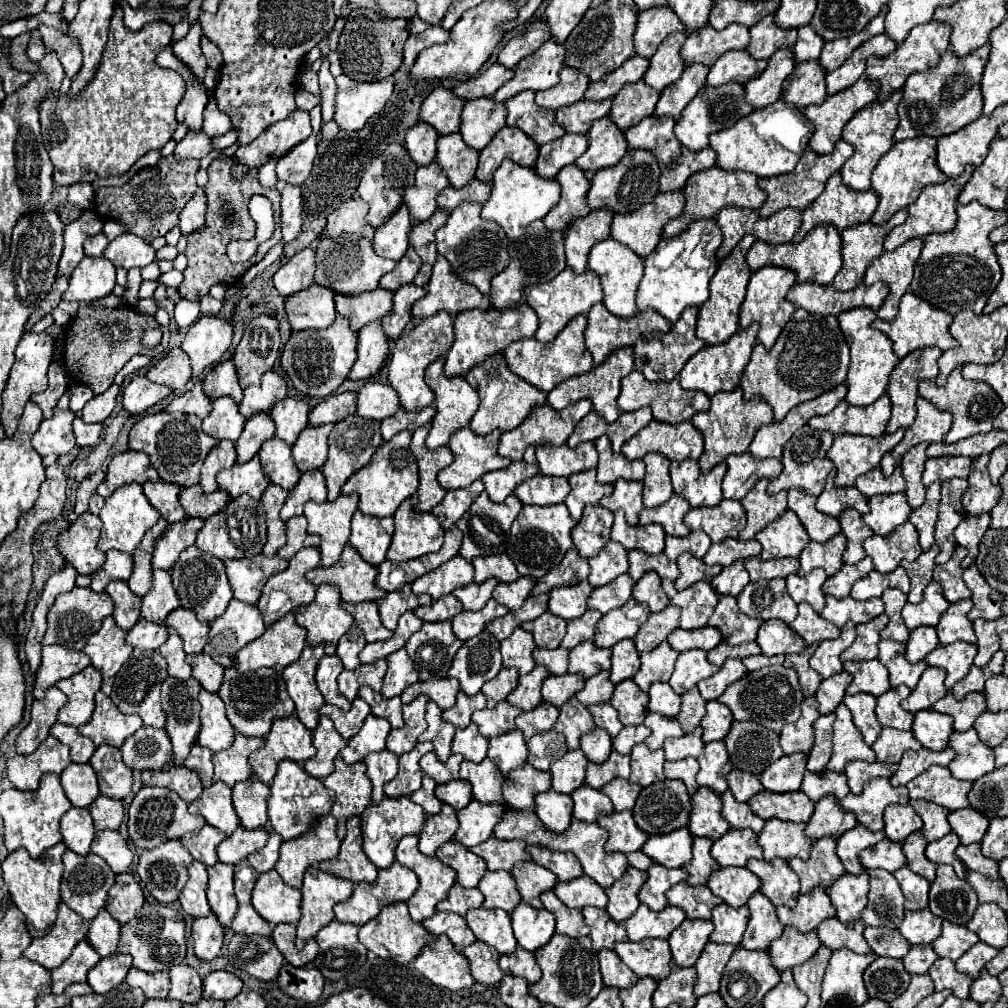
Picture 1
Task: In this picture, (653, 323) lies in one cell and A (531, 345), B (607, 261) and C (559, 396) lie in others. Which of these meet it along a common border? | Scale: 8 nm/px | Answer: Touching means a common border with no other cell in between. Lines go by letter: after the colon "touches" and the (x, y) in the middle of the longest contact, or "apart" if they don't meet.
A: touches (584, 342)
B: touches (617, 314)
C: touches (612, 352)

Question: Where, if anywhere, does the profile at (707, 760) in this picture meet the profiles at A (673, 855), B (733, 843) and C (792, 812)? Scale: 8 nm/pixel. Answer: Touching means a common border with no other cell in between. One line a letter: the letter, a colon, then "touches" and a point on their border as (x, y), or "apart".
A: apart
B: apart
C: apart

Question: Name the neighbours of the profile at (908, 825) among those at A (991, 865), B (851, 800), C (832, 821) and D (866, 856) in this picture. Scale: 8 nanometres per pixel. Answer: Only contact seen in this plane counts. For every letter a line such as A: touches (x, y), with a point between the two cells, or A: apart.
A: apart
B: touches (886, 809)
C: apart
D: touches (892, 841)

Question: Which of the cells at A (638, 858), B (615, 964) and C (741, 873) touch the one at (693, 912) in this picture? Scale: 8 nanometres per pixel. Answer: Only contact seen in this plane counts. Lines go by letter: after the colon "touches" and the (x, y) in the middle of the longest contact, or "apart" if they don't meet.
A: apart
B: apart
C: touches (713, 892)

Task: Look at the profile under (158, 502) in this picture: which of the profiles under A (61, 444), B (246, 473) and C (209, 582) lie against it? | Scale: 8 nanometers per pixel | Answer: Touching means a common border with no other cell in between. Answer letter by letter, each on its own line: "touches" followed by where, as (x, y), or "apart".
A: apart
B: apart
C: apart

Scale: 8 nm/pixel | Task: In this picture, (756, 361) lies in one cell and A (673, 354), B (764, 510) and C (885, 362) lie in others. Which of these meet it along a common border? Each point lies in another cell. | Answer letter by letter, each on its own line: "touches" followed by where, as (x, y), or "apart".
A: apart
B: apart
C: touches (847, 345)

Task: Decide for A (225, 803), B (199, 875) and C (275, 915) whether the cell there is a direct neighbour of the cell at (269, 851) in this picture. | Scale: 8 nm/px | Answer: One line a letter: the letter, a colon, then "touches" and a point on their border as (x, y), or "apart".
A: apart
B: apart
C: touches (267, 870)

